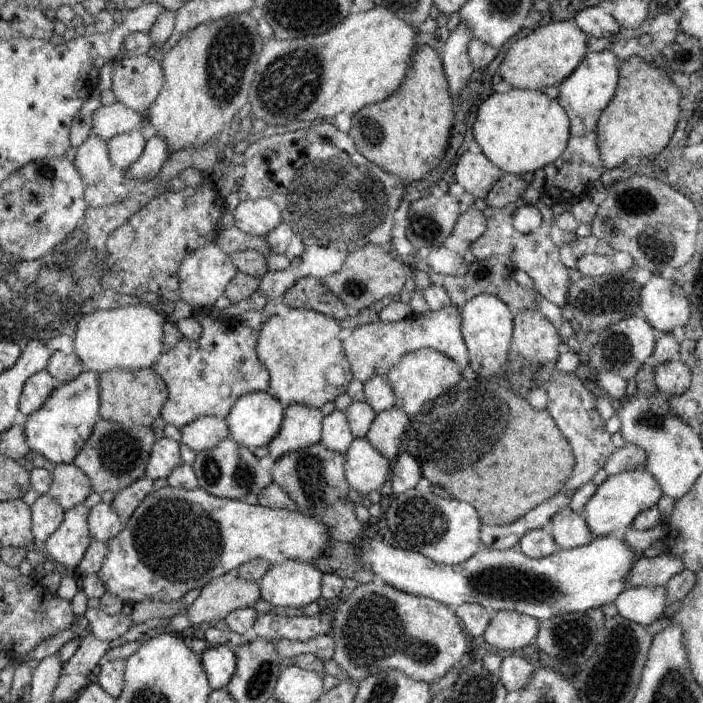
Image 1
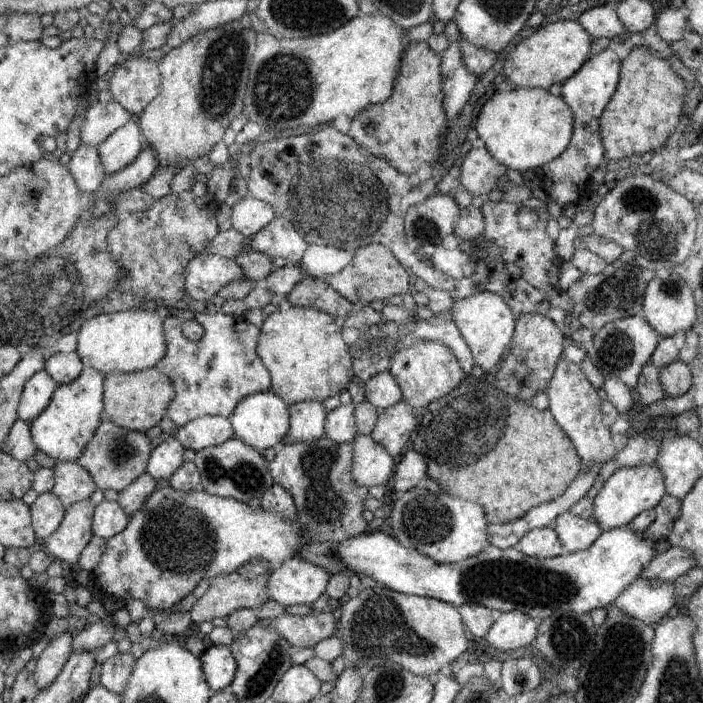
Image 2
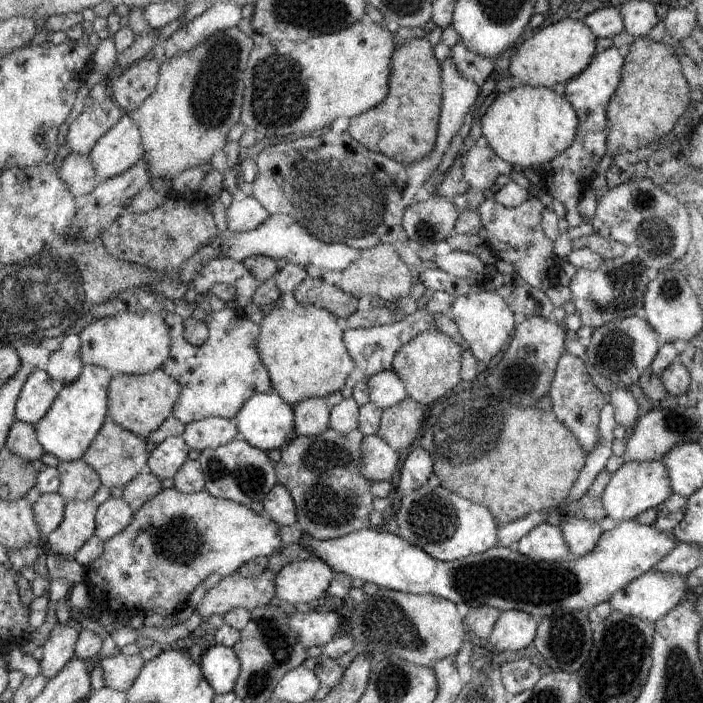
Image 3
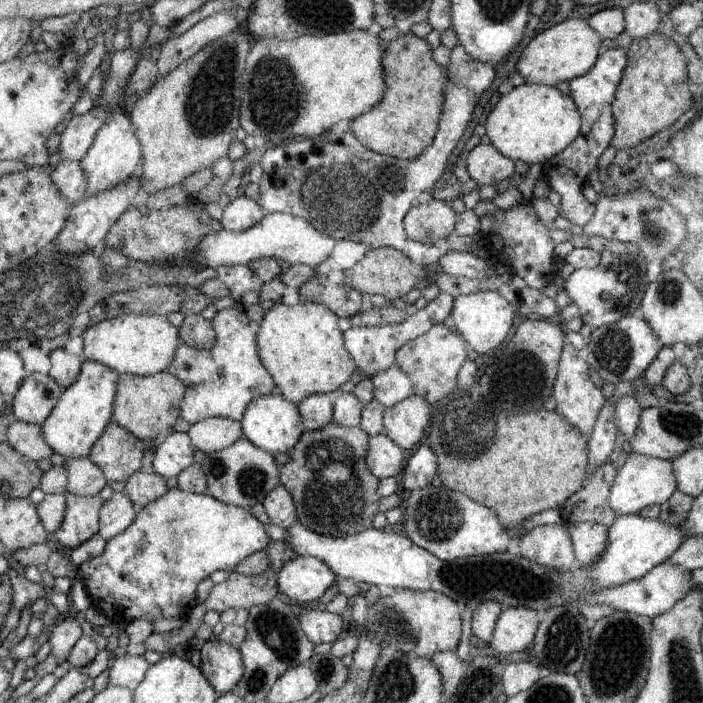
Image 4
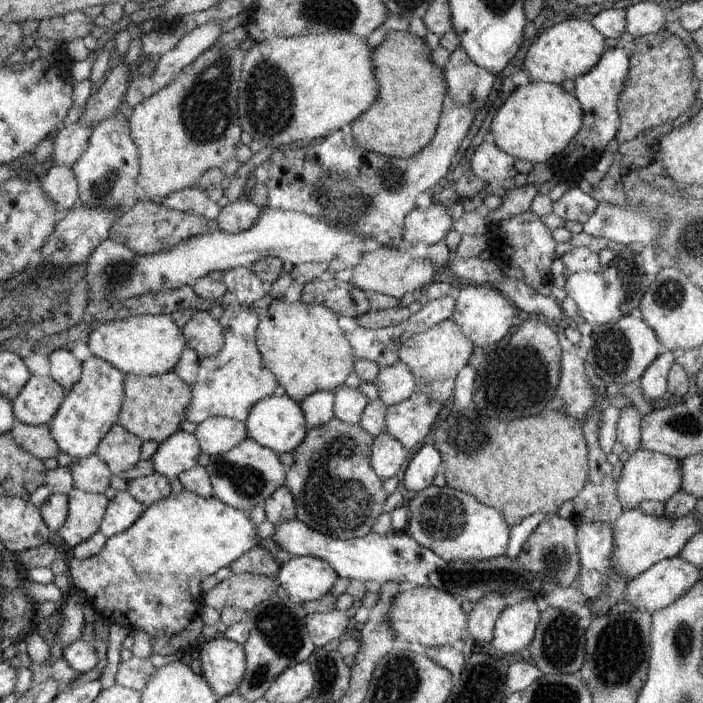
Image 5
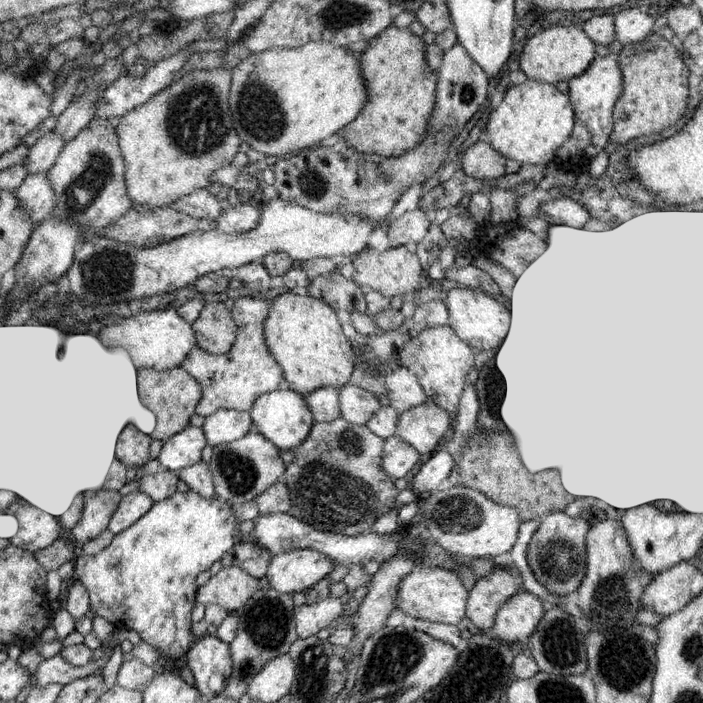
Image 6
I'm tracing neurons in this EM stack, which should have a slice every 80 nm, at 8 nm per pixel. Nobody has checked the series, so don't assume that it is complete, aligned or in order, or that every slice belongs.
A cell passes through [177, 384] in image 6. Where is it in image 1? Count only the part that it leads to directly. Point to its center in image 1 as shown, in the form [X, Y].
[131, 399]

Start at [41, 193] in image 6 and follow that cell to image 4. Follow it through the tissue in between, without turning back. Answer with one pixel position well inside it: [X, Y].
[69, 177]

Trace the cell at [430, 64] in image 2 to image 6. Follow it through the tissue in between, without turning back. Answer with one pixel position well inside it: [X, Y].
[394, 121]

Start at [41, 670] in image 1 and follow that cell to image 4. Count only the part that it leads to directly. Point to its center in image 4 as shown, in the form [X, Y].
[68, 633]

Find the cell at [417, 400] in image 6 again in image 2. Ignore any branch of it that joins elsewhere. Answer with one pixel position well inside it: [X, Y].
[382, 389]

